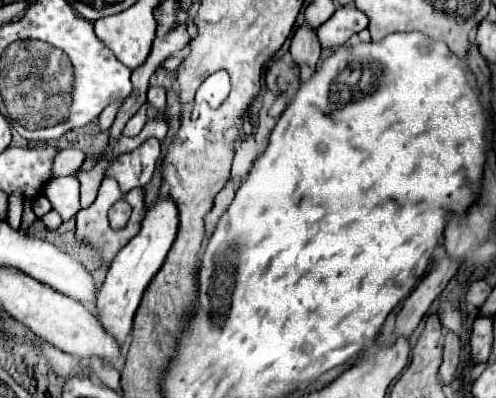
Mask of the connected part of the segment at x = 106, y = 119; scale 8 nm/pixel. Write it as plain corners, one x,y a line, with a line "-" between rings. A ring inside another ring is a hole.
111,104
111,106
107,106
107,108
101,112
101,116
99,116
99,132
105,132
105,130
111,128
117,110
119,110
119,104

